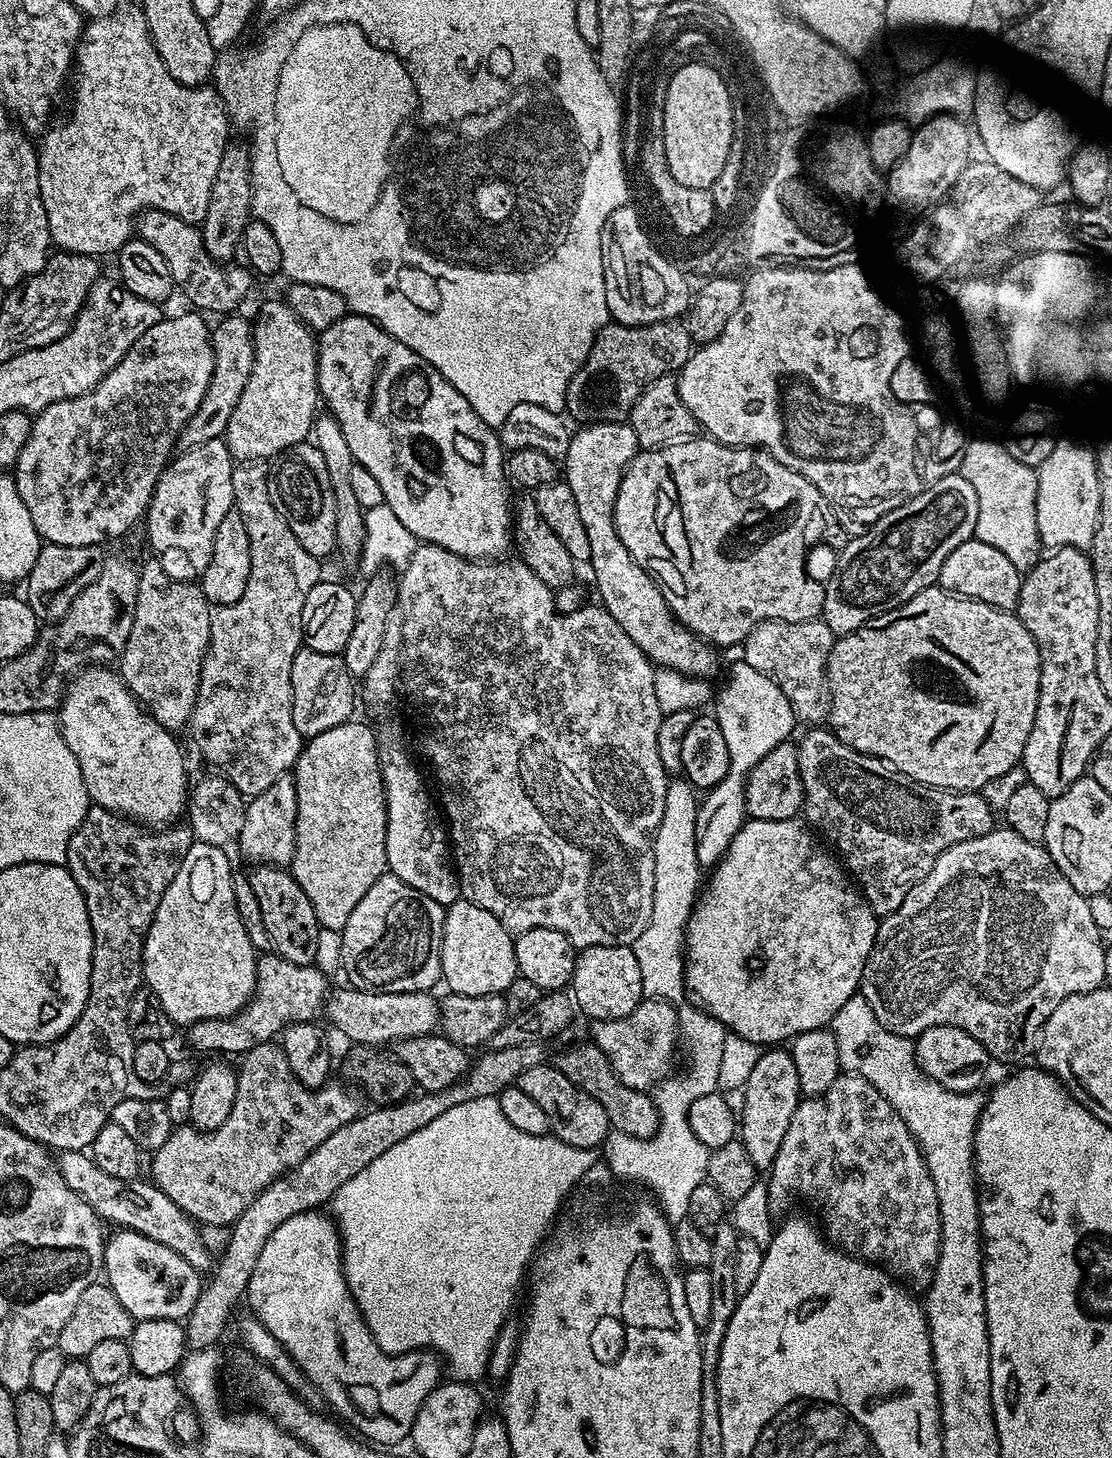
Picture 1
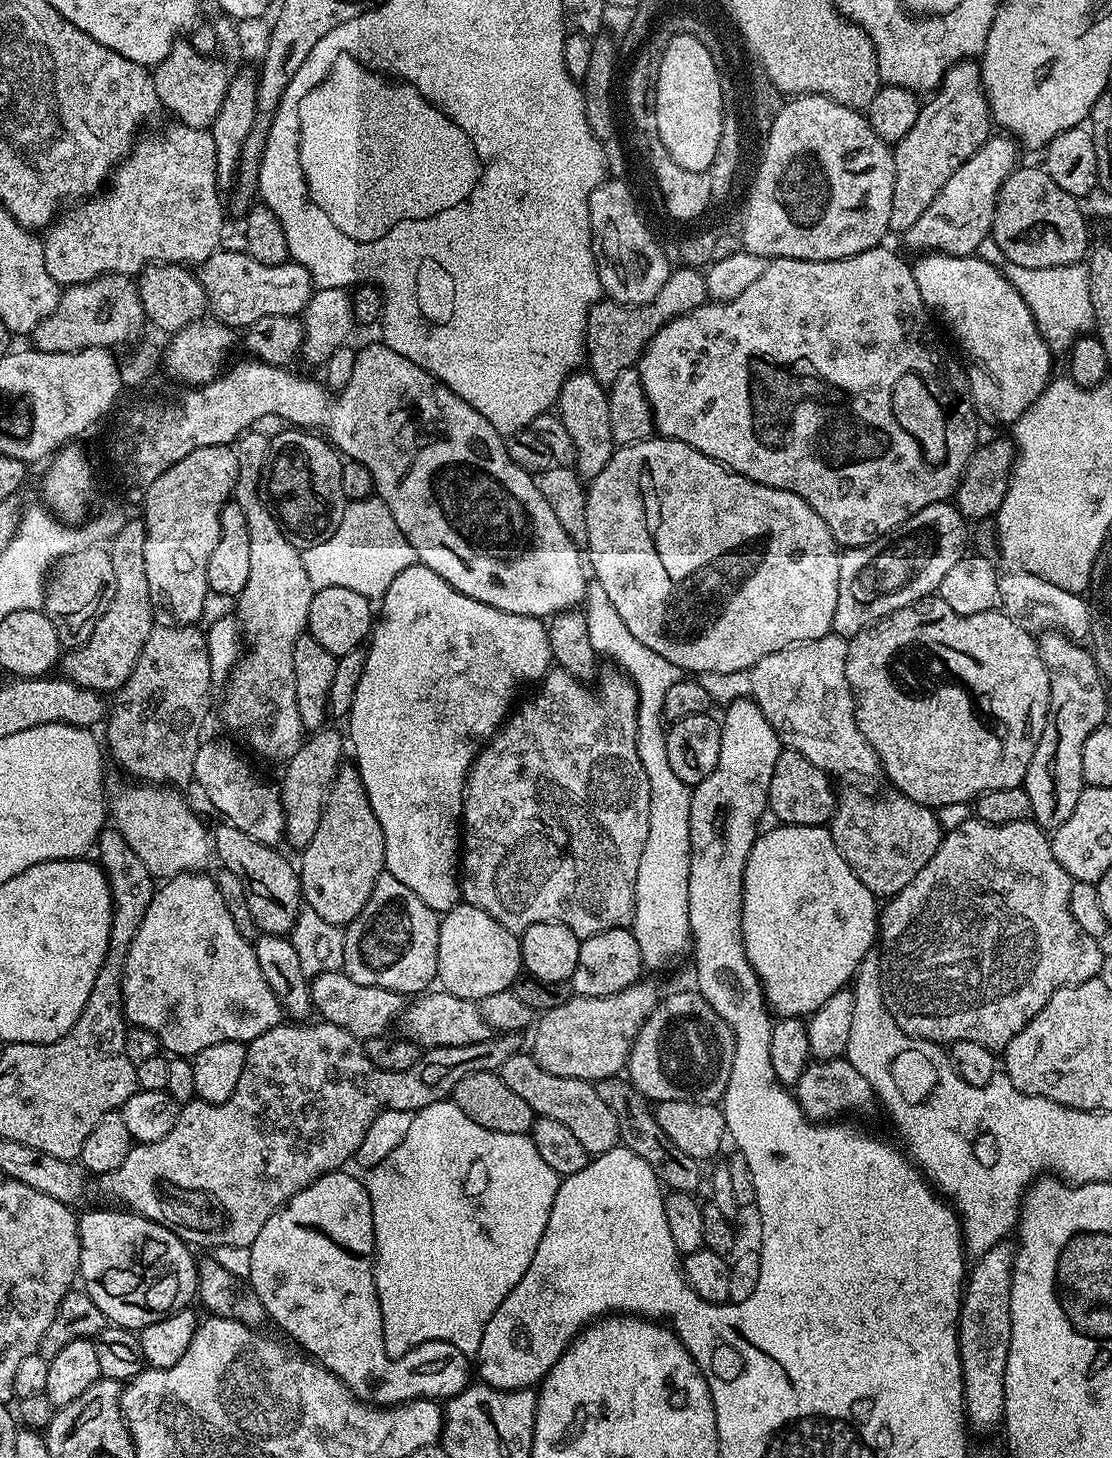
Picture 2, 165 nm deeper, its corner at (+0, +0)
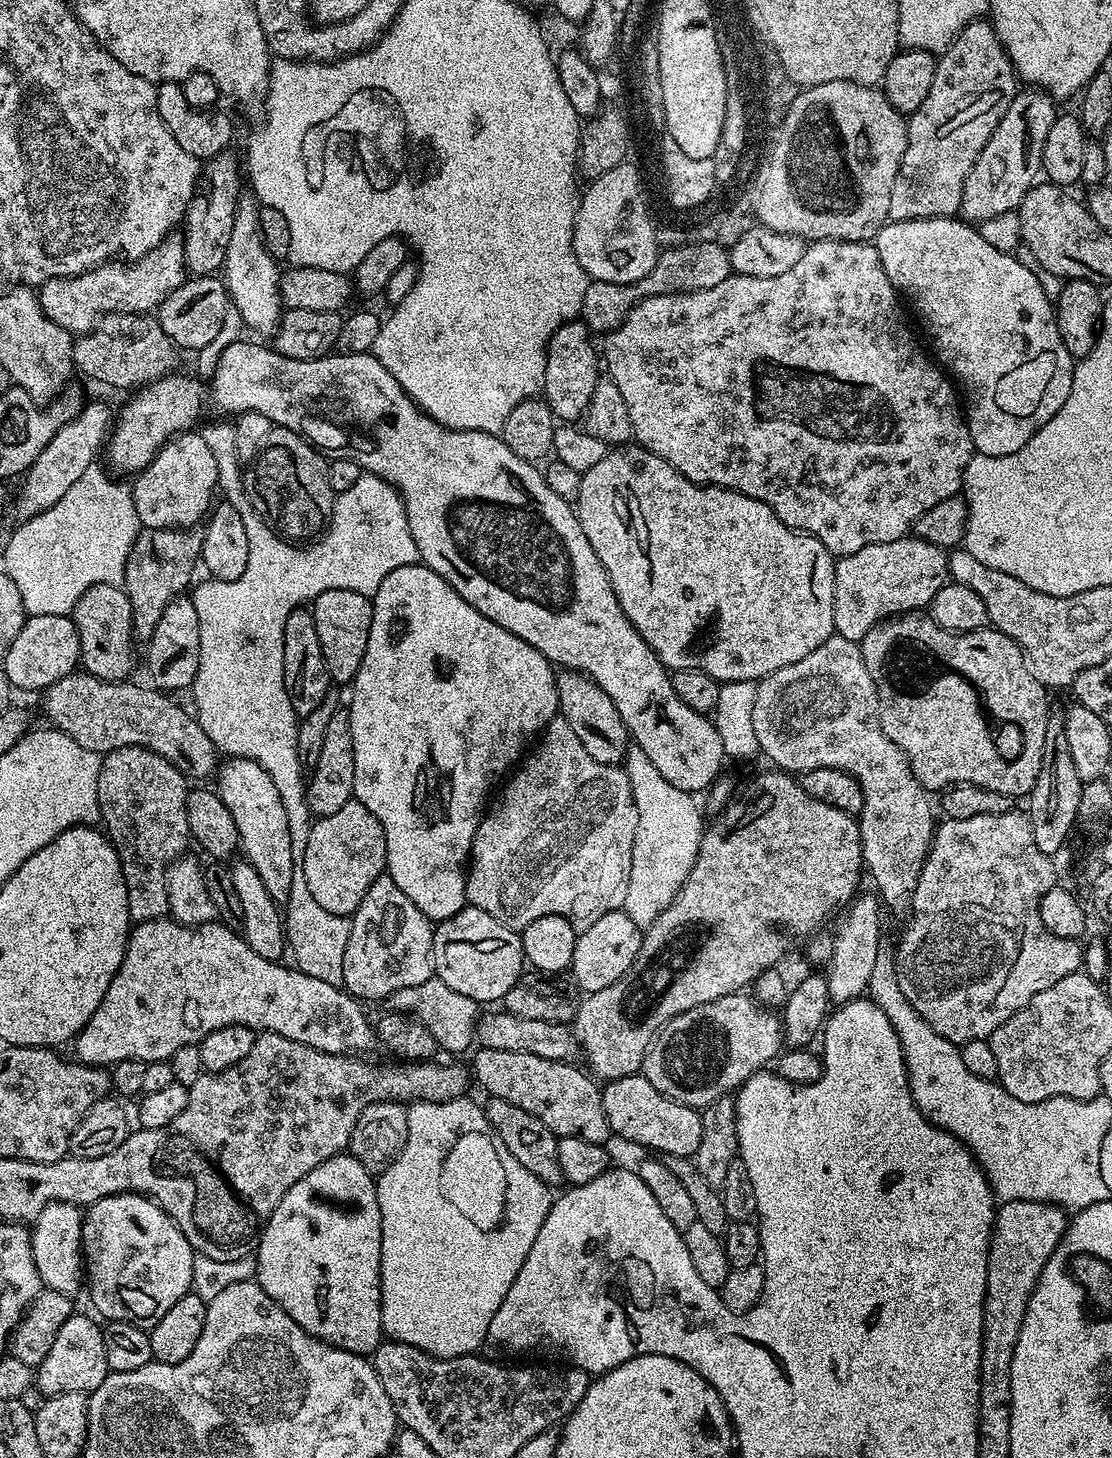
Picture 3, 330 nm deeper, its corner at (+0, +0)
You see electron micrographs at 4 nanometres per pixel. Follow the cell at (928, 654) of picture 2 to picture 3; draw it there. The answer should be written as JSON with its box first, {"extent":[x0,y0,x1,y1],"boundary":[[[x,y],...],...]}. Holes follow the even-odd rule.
{"extent":[859,610,1050,798],"boundary":[[[917,610],[881,620],[865,634],[859,645],[862,658],[866,662],[866,670],[870,670],[870,678],[876,683],[876,697],[880,700],[880,729],[884,731],[886,738],[890,738],[890,742],[894,742],[894,746],[902,750],[902,754],[906,754],[914,778],[918,778],[918,782],[929,793],[939,793],[952,784],[982,786],[986,790],[998,790],[998,794],[1013,798],[1024,798],[1031,793],[1032,787],[1038,782],[1040,768],[1046,763],[1050,692],[1038,682],[1038,678],[1034,678],[1028,661],[1024,659],[1023,650],[1011,638],[991,626],[979,628],[976,632],[948,632],[945,628],[940,628],[931,615]]]}

